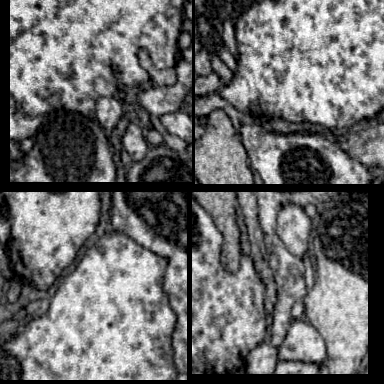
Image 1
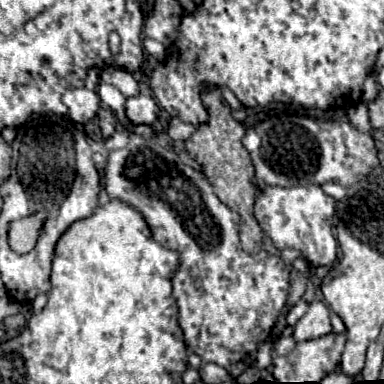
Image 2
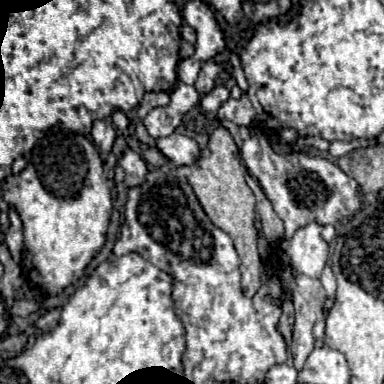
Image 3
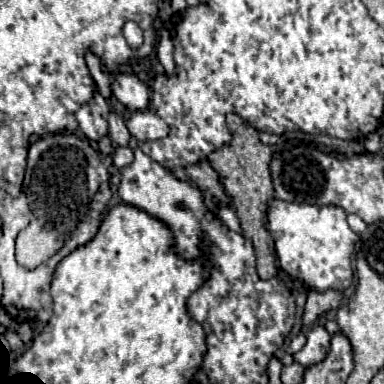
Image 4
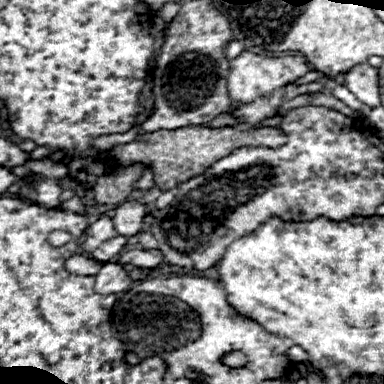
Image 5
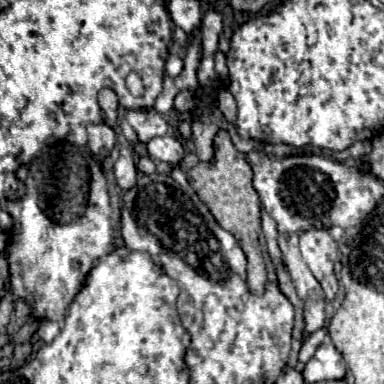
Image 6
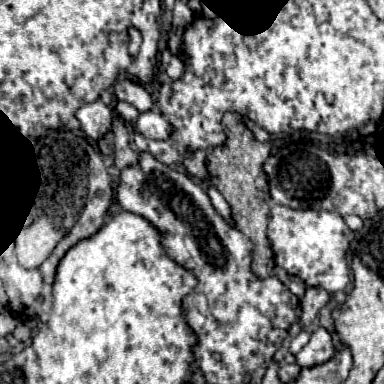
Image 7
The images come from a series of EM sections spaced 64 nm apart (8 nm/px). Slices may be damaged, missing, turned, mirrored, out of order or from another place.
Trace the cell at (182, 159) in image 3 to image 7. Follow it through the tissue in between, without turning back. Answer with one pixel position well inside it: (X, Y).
(151, 125)

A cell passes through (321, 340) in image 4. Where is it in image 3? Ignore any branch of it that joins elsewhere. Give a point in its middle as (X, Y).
(326, 369)

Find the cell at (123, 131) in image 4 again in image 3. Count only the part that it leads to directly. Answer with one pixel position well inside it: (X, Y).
(131, 161)

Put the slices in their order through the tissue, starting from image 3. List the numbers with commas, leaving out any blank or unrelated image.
3, 1, 6, 5, 2, 7, 4

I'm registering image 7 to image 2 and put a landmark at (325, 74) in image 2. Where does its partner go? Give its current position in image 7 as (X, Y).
(342, 103)

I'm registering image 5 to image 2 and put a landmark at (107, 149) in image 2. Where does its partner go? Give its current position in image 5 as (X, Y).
(159, 261)

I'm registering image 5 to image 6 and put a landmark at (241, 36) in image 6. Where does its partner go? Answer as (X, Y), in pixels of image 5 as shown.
(27, 125)

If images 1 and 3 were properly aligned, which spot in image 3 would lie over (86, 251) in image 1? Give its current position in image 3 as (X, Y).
(96, 266)

